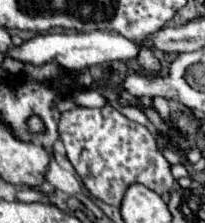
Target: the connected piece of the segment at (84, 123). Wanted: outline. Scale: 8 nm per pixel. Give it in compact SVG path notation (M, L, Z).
M112 106L74 108L62 112L58 132L68 160L72 162L88 192L106 204L120 206L124 190L134 182L148 186L160 196L166 196L174 186L170 164L158 150L152 132L142 124L128 120Z

